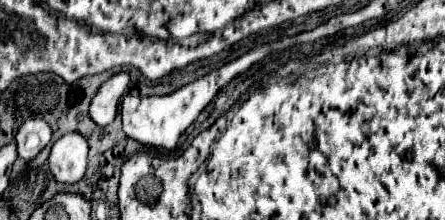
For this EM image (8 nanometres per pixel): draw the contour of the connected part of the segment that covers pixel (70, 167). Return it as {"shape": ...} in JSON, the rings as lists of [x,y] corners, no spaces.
{"shape":[[[70,132],[54,142],[50,154],[50,170],[58,182],[78,182],[88,166],[88,140],[80,132]]]}

